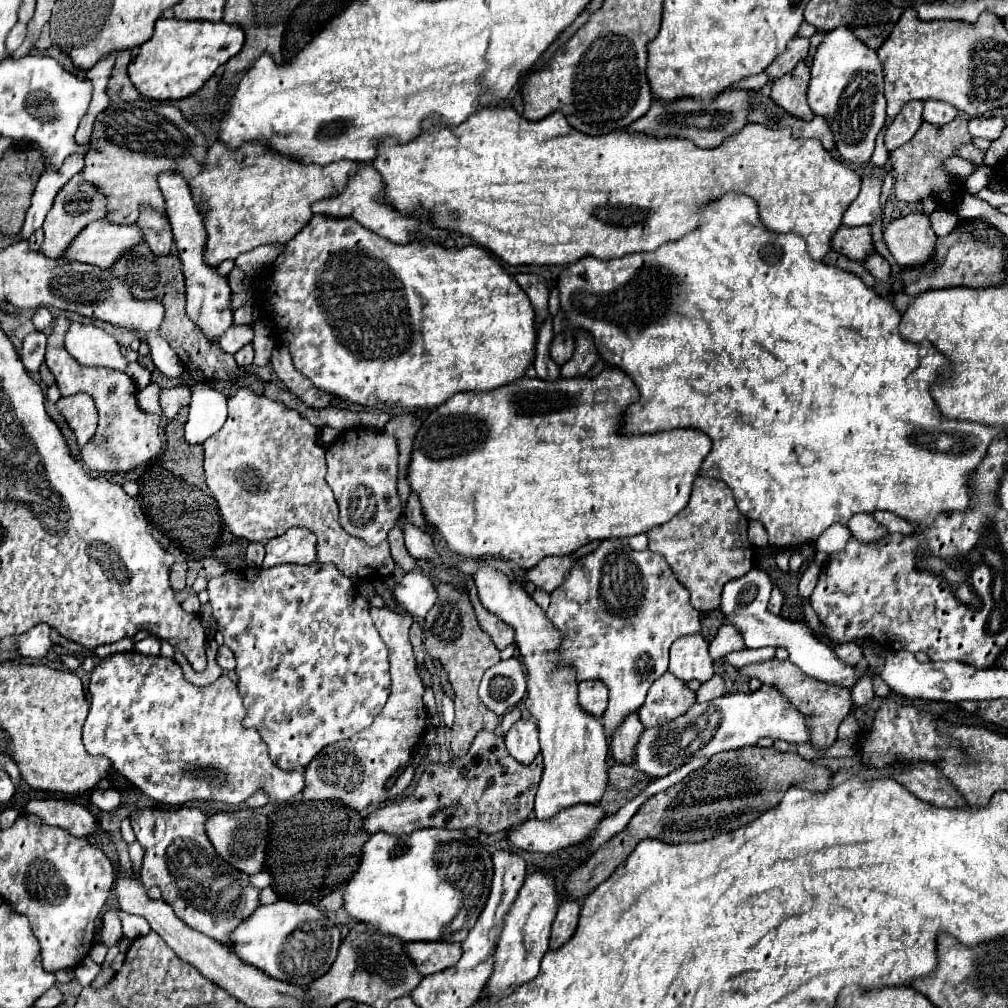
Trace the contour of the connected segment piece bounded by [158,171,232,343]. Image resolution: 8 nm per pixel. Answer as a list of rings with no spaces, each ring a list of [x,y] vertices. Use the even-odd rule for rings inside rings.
[[[162,171],[158,175],[158,187],[160,187],[164,203],[166,203],[166,215],[170,219],[174,243],[178,247],[178,257],[182,261],[182,273],[184,273],[186,295],[188,295],[186,311],[188,311],[190,319],[194,319],[194,323],[198,323],[206,331],[206,337],[212,339],[214,343],[218,343],[218,335],[222,335],[222,331],[226,331],[226,327],[232,325],[232,311],[230,311],[232,291],[228,287],[228,281],[224,277],[220,277],[216,273],[216,269],[210,269],[202,261],[204,245],[206,245],[206,231],[204,231],[202,215],[198,215],[198,211],[194,207],[188,181],[178,171]]]

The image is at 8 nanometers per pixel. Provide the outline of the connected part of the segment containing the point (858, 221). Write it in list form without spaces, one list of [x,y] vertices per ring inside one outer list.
[[[870,163],[862,165],[860,195],[846,209],[842,217],[842,225],[846,227],[870,225],[880,213],[880,189],[882,189],[882,173],[874,169]]]

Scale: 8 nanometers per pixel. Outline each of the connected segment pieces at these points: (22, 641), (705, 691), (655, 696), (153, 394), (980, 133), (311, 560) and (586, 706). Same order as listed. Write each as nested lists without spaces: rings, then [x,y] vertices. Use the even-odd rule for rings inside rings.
[[[38,623],[36,627],[32,627],[30,631],[22,633],[16,639],[16,649],[22,657],[30,657],[30,659],[44,659],[48,655],[48,651],[56,645],[50,639],[50,625],[46,623]]]
[[[714,675],[710,681],[706,681],[704,685],[700,685],[700,689],[696,691],[696,701],[712,701],[716,697],[724,695],[724,679],[720,675]]]
[[[666,673],[652,683],[644,705],[638,709],[638,715],[644,727],[664,725],[666,721],[686,713],[694,703],[694,691],[686,689],[680,679]]]
[[[152,383],[152,385],[148,385],[146,389],[138,391],[137,404],[142,411],[157,414],[161,418],[165,419],[162,408],[158,405],[158,393],[160,393],[158,385],[154,385],[154,383]]]
[[[998,115],[974,117],[968,121],[968,129],[970,129],[970,135],[974,135],[974,137],[984,137],[988,141],[994,141],[994,139],[998,139],[998,135],[1004,129],[1004,119]]]
[[[292,527],[266,545],[262,567],[274,567],[282,563],[314,565],[316,561],[316,535],[310,529]]]
[[[590,679],[590,681],[582,681],[578,685],[578,703],[580,707],[594,717],[602,717],[608,705],[608,689],[602,681],[598,679]]]

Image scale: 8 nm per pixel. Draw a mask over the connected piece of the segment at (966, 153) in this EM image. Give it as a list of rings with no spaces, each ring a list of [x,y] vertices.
[[[972,143],[960,145],[958,151],[956,151],[956,155],[962,157],[962,159],[966,159],[966,161],[970,161],[970,163],[974,163],[976,169],[980,169],[980,167],[986,165],[986,163],[984,163],[984,153],[982,153],[978,147],[974,147]]]

